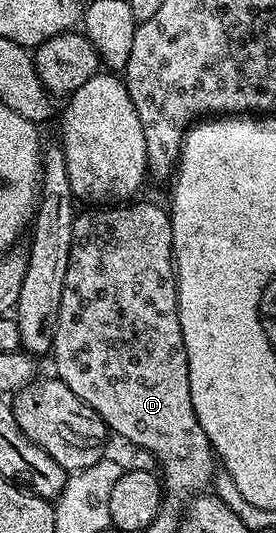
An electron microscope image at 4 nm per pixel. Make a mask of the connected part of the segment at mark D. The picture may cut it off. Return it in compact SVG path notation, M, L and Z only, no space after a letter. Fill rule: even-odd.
M134 203L102 206L99 212L79 211L74 217L68 274L54 331L55 373L76 398L100 414L111 433L119 432L128 443L162 459L161 475L167 489L191 488L191 493L198 494L211 487L216 457L192 406L188 358L178 313L170 214L163 205Z

